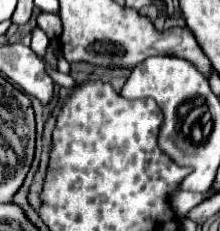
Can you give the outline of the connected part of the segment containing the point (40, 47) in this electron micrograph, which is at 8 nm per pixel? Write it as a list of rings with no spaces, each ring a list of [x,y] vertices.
[[[33,27],[33,29],[31,29],[31,49],[33,49],[41,59],[43,59],[43,51],[45,51],[47,43],[49,43],[49,37],[45,35],[45,31],[39,29],[39,27]]]

